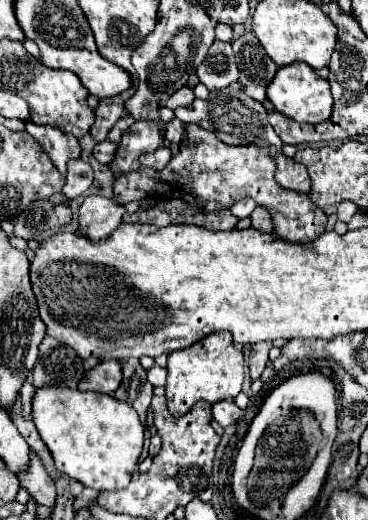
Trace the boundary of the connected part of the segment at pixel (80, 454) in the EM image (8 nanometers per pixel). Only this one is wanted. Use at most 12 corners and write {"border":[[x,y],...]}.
{"border":[[36,389],[32,419],[60,473],[130,485],[144,427],[102,393]]}

